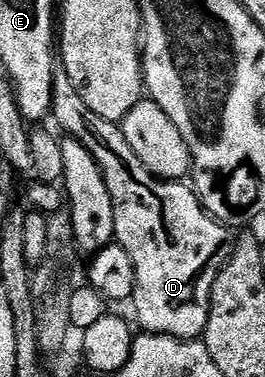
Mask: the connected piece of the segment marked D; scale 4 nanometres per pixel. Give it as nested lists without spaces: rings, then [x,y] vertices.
[[[56,70],[53,74],[50,119],[59,123],[64,137],[81,142],[81,146],[85,146],[85,150],[93,154],[105,178],[105,186],[109,186],[115,219],[114,243],[120,244],[125,254],[129,254],[129,262],[133,262],[135,271],[133,305],[135,304],[135,316],[139,319],[140,329],[143,332],[155,332],[159,336],[175,336],[179,340],[202,337],[211,309],[213,282],[229,255],[228,229],[214,216],[204,212],[203,205],[186,183],[158,180],[153,174],[149,174],[149,170],[141,166],[137,154],[133,154],[129,142],[125,142],[122,127],[116,121],[101,118],[101,114],[93,114],[93,110],[85,106],[85,98],[77,94],[77,86],[69,82],[69,74],[62,70]]]

